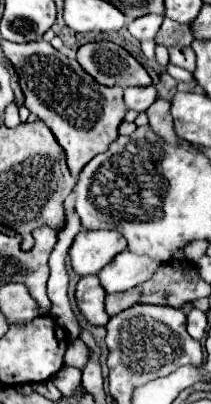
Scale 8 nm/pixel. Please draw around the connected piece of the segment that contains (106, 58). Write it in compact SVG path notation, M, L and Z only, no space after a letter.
M90 42L80 46L78 64L92 74L98 84L106 86L150 86L148 72L118 44Z

